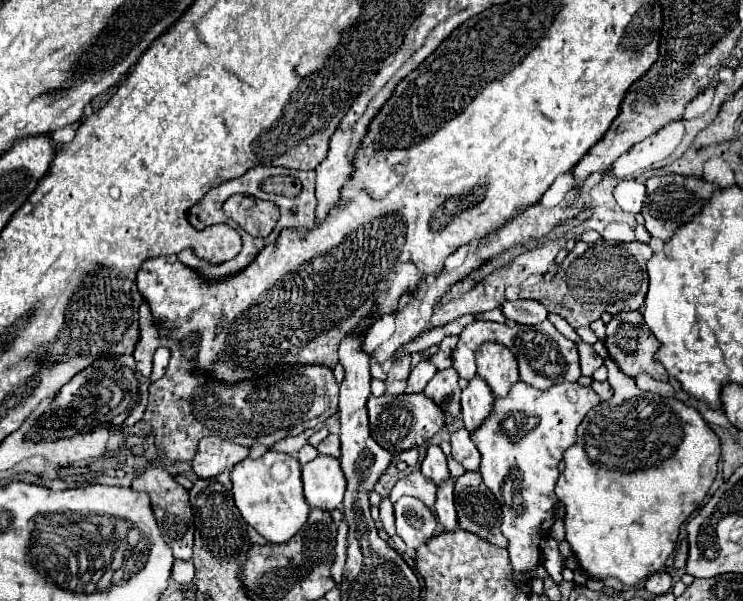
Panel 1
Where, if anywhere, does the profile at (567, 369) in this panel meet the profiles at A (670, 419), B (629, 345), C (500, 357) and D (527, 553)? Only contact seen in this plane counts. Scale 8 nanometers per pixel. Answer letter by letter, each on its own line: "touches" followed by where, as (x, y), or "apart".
A: apart
B: apart
C: touches (499, 345)
D: touches (548, 387)

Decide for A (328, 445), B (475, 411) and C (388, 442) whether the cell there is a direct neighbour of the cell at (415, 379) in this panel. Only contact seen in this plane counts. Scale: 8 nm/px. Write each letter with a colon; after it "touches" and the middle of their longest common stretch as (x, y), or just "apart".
A: apart
B: apart
C: touches (414, 393)

